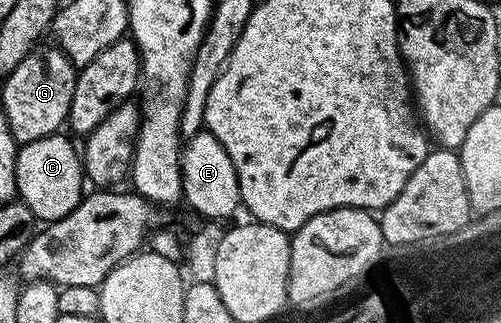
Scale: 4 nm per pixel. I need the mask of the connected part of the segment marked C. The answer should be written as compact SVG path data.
M62 133L42 137L40 140L28 141L18 148L16 157L16 189L17 198L28 209L32 209L35 220L43 224L60 221L60 217L68 217L76 205L84 198L82 183L82 156L79 148L74 148L73 138L65 139Z

